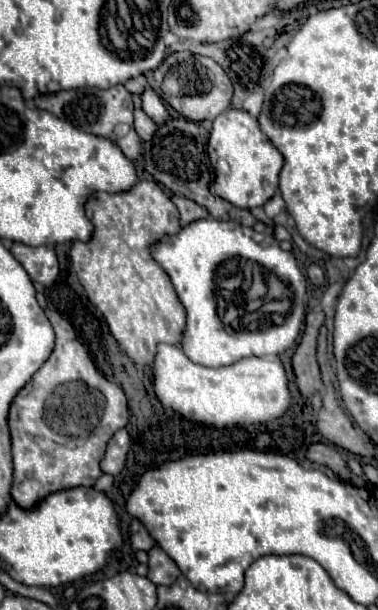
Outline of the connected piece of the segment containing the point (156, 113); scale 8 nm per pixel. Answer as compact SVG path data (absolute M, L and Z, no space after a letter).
M147 89L147 91L141 95L141 107L143 107L143 111L145 111L157 125L169 123L169 111L167 111L165 103L161 101L161 97L159 97L153 89Z

